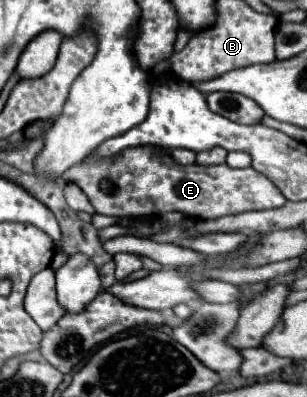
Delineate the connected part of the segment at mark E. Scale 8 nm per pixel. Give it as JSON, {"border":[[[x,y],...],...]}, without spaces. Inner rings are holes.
{"border":[[[134,147],[120,155],[104,161],[90,161],[88,157],[76,167],[68,169],[64,179],[76,183],[90,199],[96,213],[112,217],[156,217],[168,211],[188,211],[196,219],[218,219],[224,215],[236,215],[244,211],[276,209],[286,203],[280,189],[264,175],[246,169],[232,169],[228,165],[220,167],[200,167],[200,165],[178,165],[166,151],[156,155],[154,147]],[[112,179],[116,191],[112,195],[100,191],[100,181]]]}

